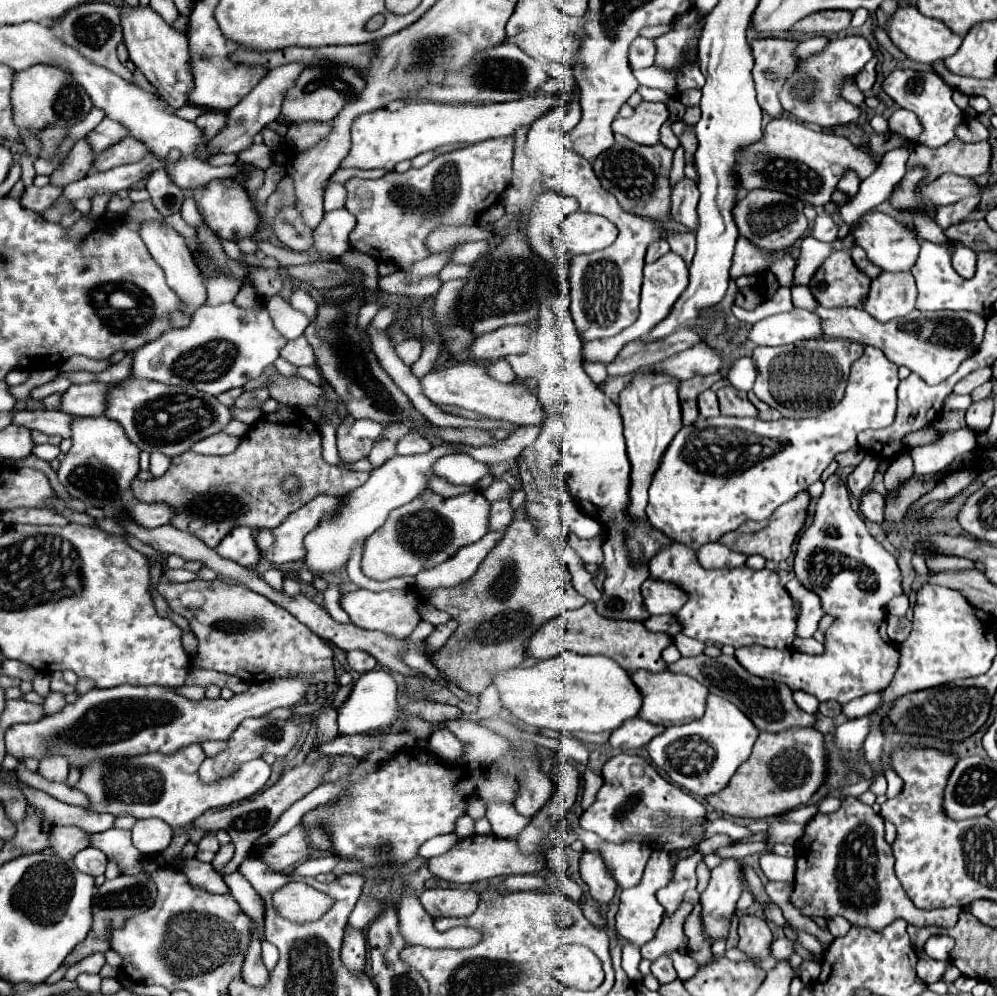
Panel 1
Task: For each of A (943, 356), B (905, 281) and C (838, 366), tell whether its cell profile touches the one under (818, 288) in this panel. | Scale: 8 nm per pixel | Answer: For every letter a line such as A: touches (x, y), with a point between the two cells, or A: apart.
A: touches (837, 307)
B: touches (867, 294)
C: apart

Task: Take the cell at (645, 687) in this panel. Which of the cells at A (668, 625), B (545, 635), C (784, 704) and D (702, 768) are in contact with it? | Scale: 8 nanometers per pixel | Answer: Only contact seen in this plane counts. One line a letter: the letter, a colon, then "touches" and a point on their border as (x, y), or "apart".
A: apart
B: touches (647, 670)
C: touches (691, 677)
D: touches (691, 720)

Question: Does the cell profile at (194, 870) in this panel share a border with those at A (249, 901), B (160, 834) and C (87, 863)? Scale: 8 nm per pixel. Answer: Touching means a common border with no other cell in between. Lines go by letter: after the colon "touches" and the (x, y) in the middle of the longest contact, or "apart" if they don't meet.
A: touches (226, 885)
B: apart
C: apart

